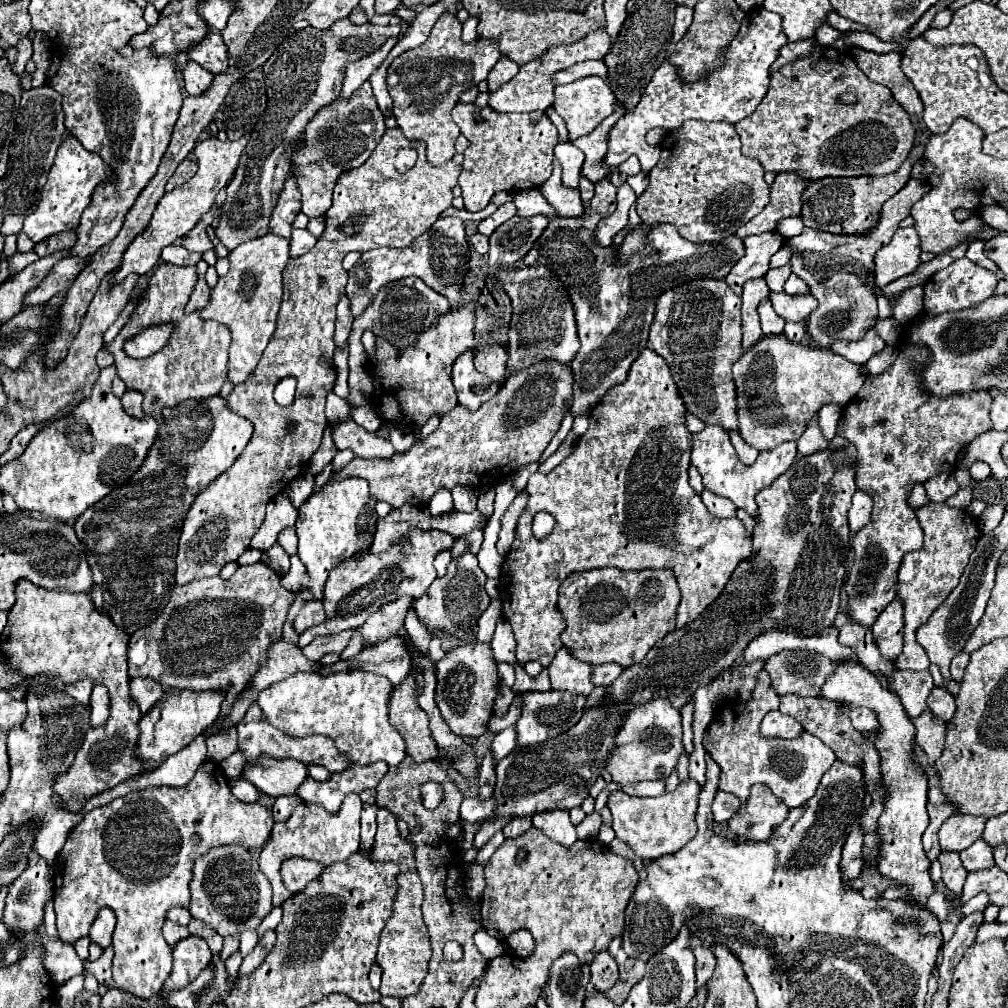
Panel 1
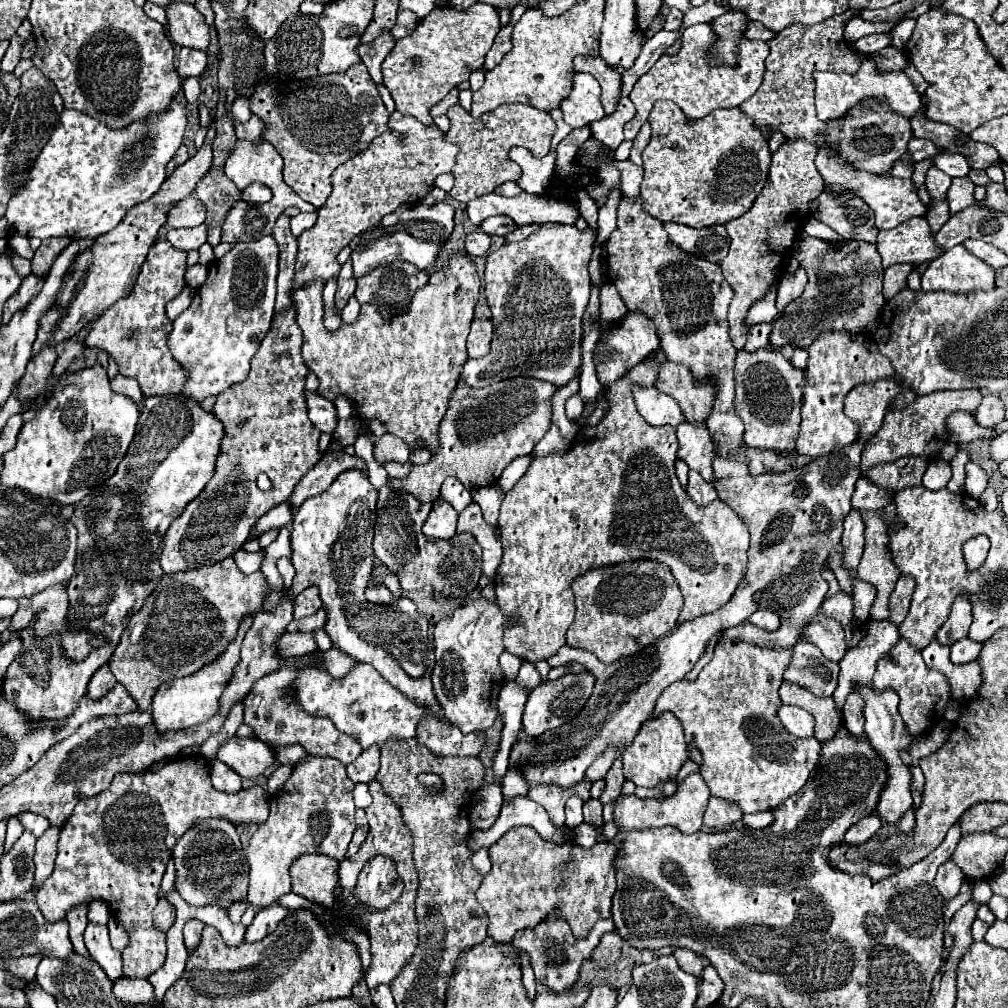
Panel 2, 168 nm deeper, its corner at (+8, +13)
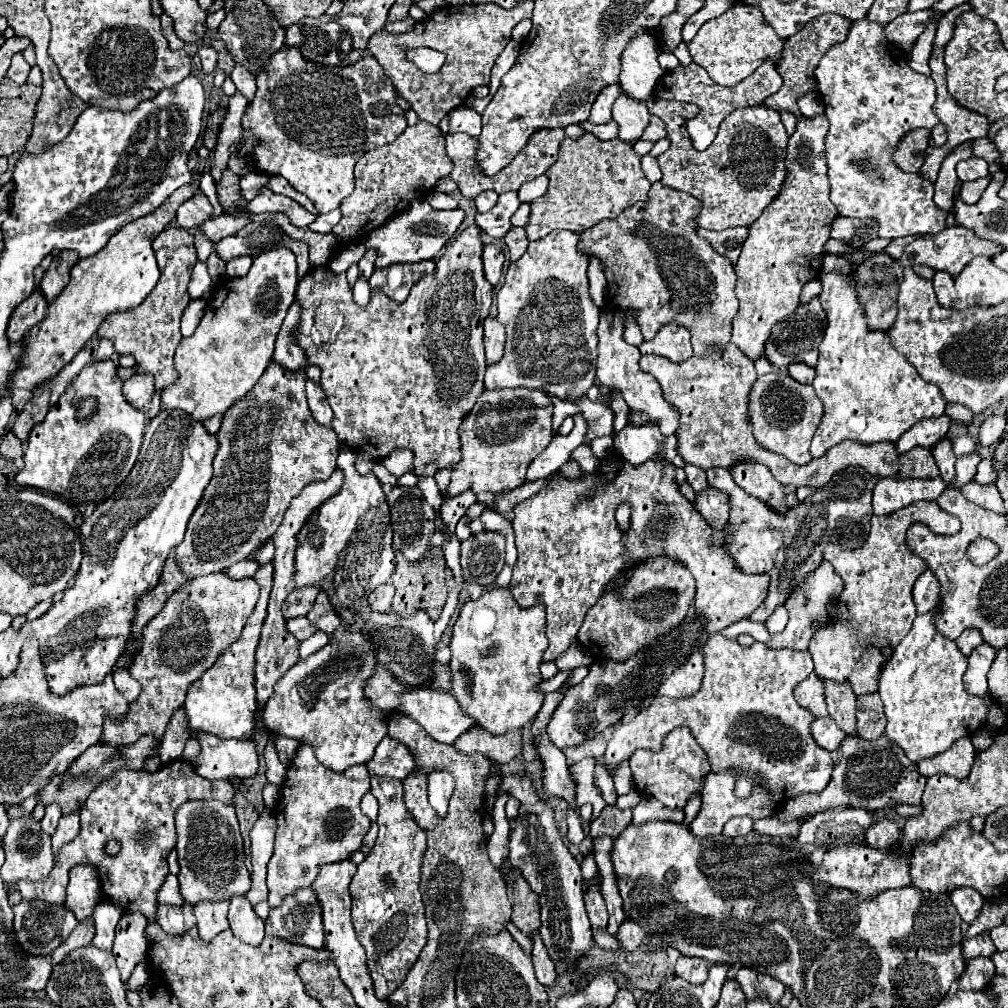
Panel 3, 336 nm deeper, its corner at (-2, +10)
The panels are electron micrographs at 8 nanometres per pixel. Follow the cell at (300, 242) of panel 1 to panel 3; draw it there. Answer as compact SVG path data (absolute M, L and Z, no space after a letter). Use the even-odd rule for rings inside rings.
M336 208L328 214L320 214L308 228L314 232L320 232L320 234L326 234L326 232L332 232L332 228L340 222L340 218L342 218L342 212L340 212L340 208Z

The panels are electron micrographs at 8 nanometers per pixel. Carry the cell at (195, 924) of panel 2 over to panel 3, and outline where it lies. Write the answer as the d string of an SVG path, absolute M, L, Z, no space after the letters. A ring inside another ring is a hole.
M224 898L222 902L198 902L198 906L194 906L200 938L204 942L210 942L222 930L228 930L228 906L230 898Z

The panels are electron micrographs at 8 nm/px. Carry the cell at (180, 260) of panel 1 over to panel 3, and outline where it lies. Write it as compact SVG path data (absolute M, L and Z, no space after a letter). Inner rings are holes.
M222 214L214 220L208 220L206 224L200 226L200 230L212 240L218 242L224 236L236 234L240 228L244 228L250 222L250 218L242 218L242 216L232 216L232 214Z

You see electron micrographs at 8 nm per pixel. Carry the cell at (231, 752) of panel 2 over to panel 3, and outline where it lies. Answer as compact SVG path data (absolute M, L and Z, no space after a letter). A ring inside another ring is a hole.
M196 734L200 756L194 764L206 780L250 778L258 770L258 754L252 740L224 740L210 734Z

